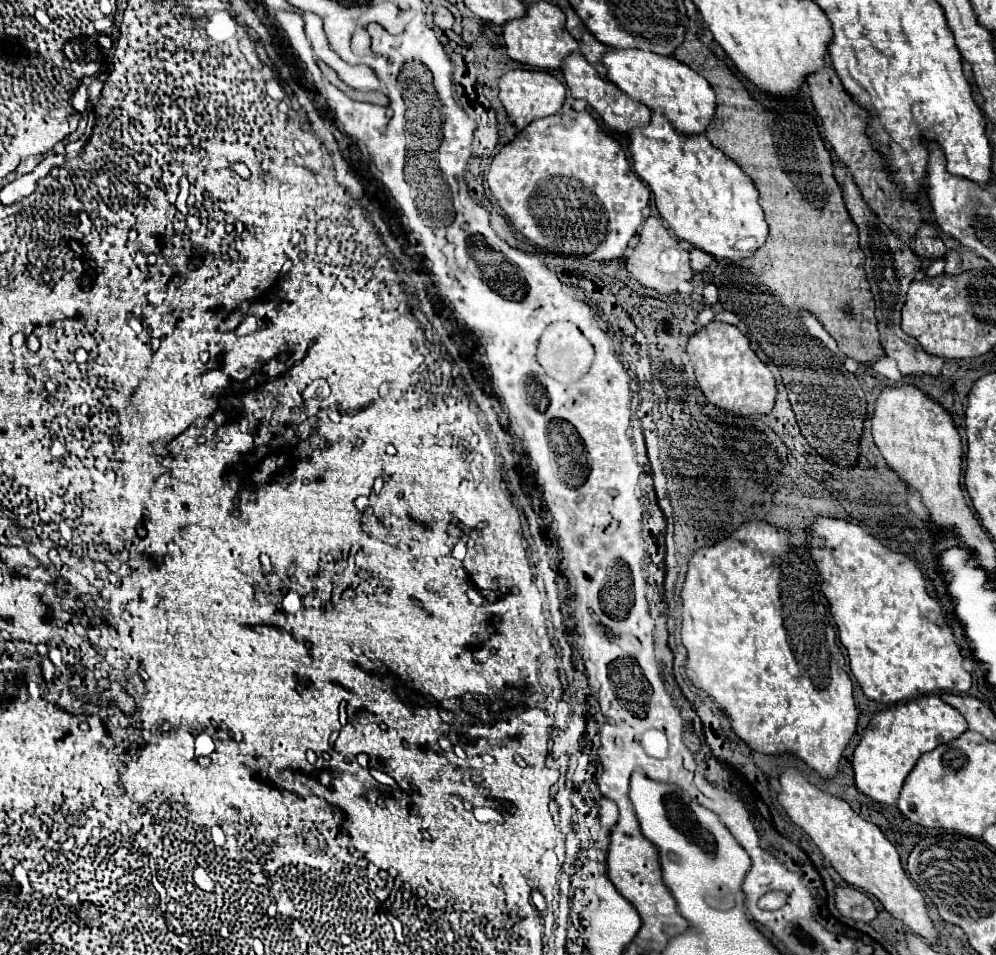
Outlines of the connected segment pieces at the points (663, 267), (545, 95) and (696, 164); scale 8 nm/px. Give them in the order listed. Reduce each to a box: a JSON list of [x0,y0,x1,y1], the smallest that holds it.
[[627,217,693,293],[499,69,565,129],[629,111,767,261]]

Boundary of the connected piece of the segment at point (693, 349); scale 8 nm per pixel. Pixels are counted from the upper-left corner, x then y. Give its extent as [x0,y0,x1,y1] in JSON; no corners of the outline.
[687,321,777,415]

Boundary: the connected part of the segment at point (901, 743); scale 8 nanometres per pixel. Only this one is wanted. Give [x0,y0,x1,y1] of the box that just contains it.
[853,695,967,805]

